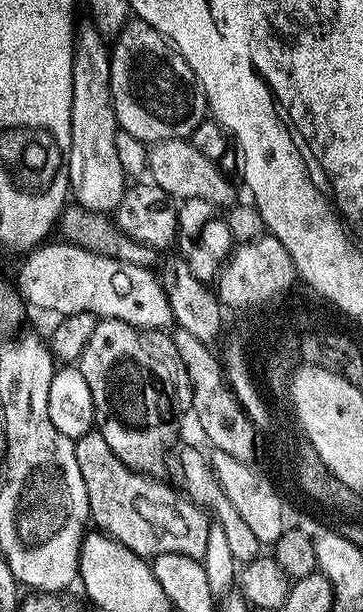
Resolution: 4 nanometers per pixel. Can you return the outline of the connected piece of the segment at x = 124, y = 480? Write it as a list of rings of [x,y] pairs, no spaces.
[[[95,429],[76,439],[75,461],[79,461],[79,473],[83,473],[83,485],[87,485],[89,514],[96,530],[127,545],[127,549],[142,557],[183,553],[192,559],[203,559],[207,553],[211,519],[196,503],[181,493],[173,499],[177,511],[171,504],[164,503],[161,499],[171,498],[172,489],[160,483],[160,478],[133,471],[119,461],[119,457],[111,453],[111,445],[107,445]]]

